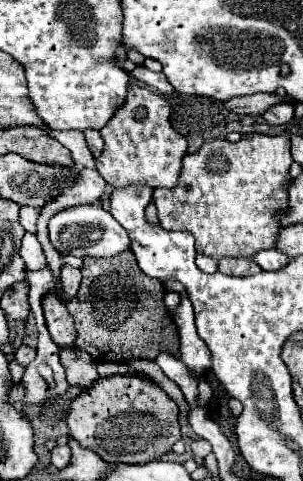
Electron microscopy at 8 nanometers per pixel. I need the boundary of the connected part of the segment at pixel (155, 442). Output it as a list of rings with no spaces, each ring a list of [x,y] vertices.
[[[114,375],[108,379],[98,379],[94,387],[84,389],[68,409],[66,417],[70,437],[76,439],[82,447],[98,453],[106,463],[146,463],[152,459],[160,459],[164,453],[172,449],[172,445],[180,439],[180,423],[178,423],[178,405],[154,383],[130,375]]]

